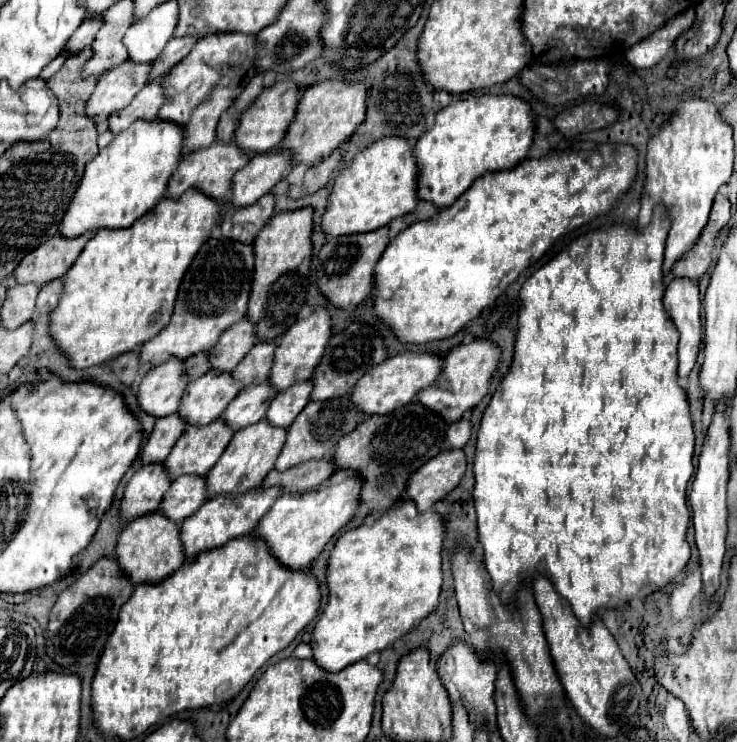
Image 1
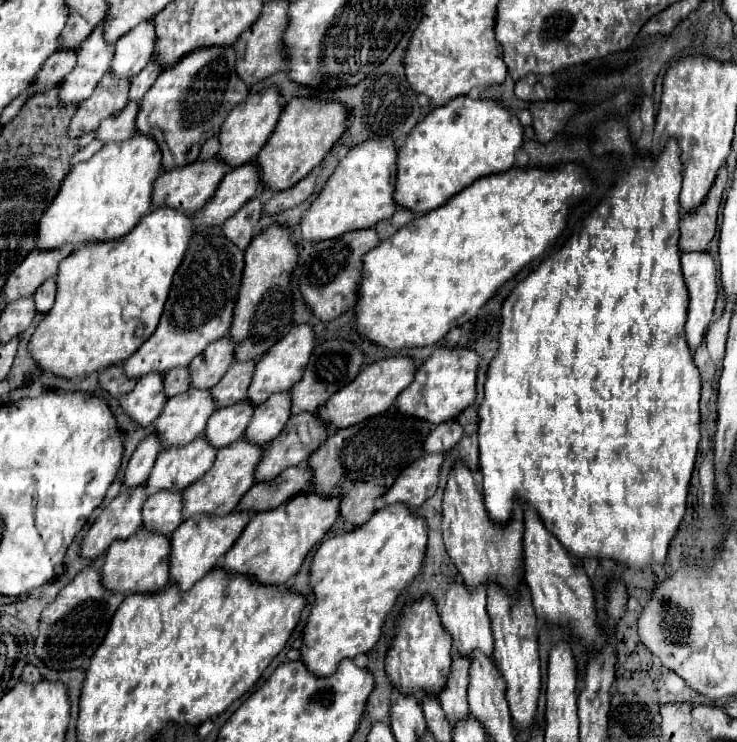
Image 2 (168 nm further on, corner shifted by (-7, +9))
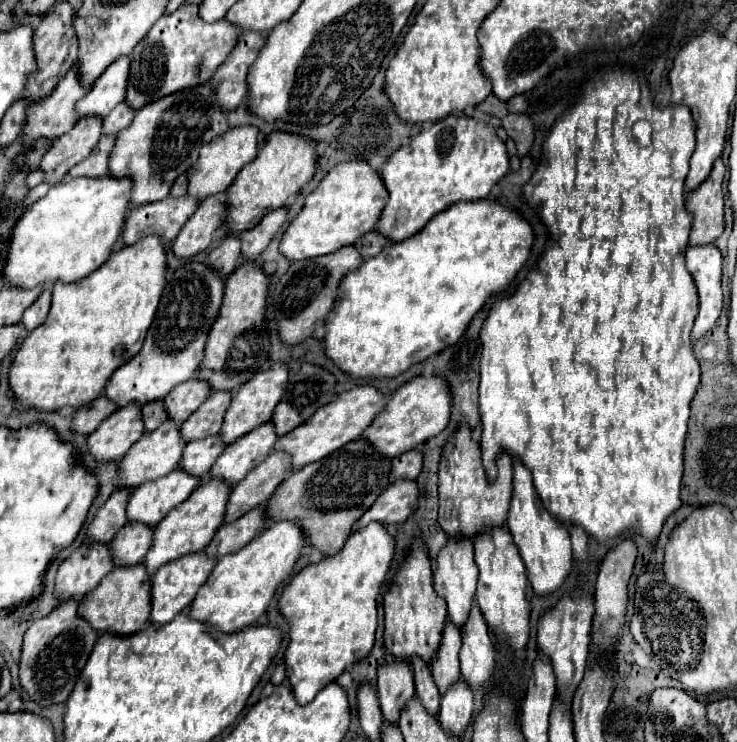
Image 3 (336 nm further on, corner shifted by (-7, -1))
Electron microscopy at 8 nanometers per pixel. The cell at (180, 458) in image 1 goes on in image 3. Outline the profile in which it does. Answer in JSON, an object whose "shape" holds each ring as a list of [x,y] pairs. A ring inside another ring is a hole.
{"shape":[[[181,468],[173,470],[161,480],[151,480],[141,484],[127,506],[127,518],[131,522],[157,524],[169,510],[189,498],[189,494],[199,486],[199,478],[183,472]]]}

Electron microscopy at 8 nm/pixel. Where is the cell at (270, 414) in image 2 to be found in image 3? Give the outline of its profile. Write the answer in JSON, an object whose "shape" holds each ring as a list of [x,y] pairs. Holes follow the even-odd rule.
{"shape":[[[263,422],[255,430],[247,432],[239,440],[231,442],[229,448],[225,450],[225,456],[213,464],[213,478],[223,478],[229,480],[231,484],[237,484],[241,478],[247,476],[257,464],[265,460],[265,456],[271,454],[275,442],[277,442],[277,432],[273,422]]]}

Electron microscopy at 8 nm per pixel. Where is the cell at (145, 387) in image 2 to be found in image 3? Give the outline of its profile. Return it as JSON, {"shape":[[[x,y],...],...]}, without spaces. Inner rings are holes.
{"shape":[[[131,402],[115,410],[93,434],[89,434],[89,452],[99,460],[119,460],[143,436],[143,432],[141,404]]]}

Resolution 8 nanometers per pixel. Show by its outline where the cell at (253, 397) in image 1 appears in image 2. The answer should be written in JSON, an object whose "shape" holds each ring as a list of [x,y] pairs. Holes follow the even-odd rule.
{"shape":[[[239,402],[235,406],[227,406],[221,410],[215,410],[205,426],[205,440],[213,448],[225,448],[241,438],[245,426],[251,422],[253,406],[249,402]]]}

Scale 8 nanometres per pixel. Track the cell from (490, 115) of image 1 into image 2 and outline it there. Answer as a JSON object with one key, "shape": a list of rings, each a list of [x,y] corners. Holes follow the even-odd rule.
{"shape":[[[459,96],[429,112],[407,136],[397,152],[397,182],[393,200],[397,206],[423,214],[443,206],[451,196],[475,180],[513,166],[515,152],[523,144],[523,126],[517,116],[491,100]]]}

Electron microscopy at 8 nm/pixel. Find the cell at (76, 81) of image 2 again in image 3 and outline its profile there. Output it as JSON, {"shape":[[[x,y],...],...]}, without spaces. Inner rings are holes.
{"shape":[[[77,64],[71,66],[71,70],[65,74],[65,78],[59,80],[59,84],[55,86],[55,90],[41,98],[37,104],[33,104],[33,108],[29,108],[29,120],[23,128],[23,138],[25,138],[25,146],[31,146],[35,142],[35,138],[39,136],[45,136],[45,138],[59,138],[61,134],[69,132],[73,128],[73,124],[79,120],[77,118],[77,102],[81,100],[81,96],[85,96],[87,92],[91,90],[89,84],[81,84],[81,74],[79,74],[79,68]]]}

